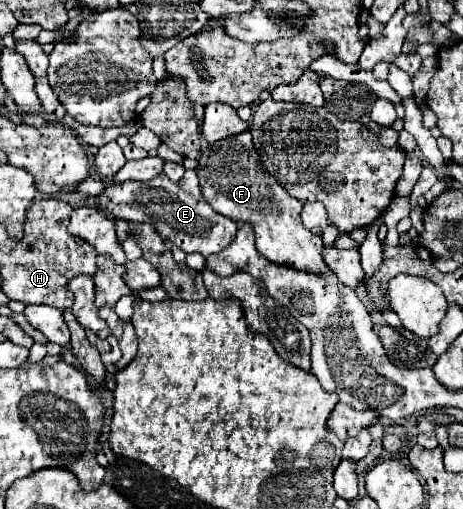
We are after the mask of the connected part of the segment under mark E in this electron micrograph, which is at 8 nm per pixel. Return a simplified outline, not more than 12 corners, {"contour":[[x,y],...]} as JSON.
{"contour":[[165,174],[107,186],[113,218],[165,222],[159,232],[205,258],[231,244],[235,220],[215,214],[199,178]]}

